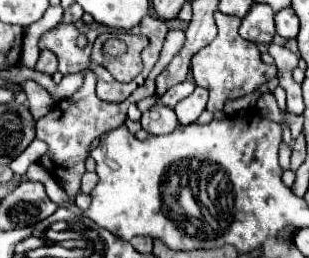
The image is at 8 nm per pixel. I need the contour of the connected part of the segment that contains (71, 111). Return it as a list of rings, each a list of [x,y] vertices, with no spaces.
[[[170,31],[166,35],[166,41],[164,41],[164,47],[160,51],[160,59],[158,63],[154,65],[146,83],[141,87],[138,87],[134,93],[132,93],[126,101],[122,103],[106,103],[102,99],[98,99],[96,95],[96,75],[89,70],[83,70],[84,83],[82,87],[74,93],[72,97],[68,99],[62,99],[58,101],[48,115],[44,115],[42,119],[38,119],[36,123],[36,139],[42,139],[44,143],[48,143],[48,151],[40,157],[40,165],[58,181],[62,181],[62,189],[68,193],[68,199],[70,203],[74,203],[76,199],[76,193],[80,191],[80,179],[84,175],[84,159],[88,155],[88,147],[90,143],[96,139],[96,137],[102,137],[106,131],[112,131],[114,127],[120,127],[126,119],[126,111],[128,111],[128,105],[130,103],[138,103],[140,99],[144,97],[150,97],[154,95],[154,79],[160,75],[160,71],[172,61],[172,57],[182,49],[184,45],[184,33],[182,31]]]

